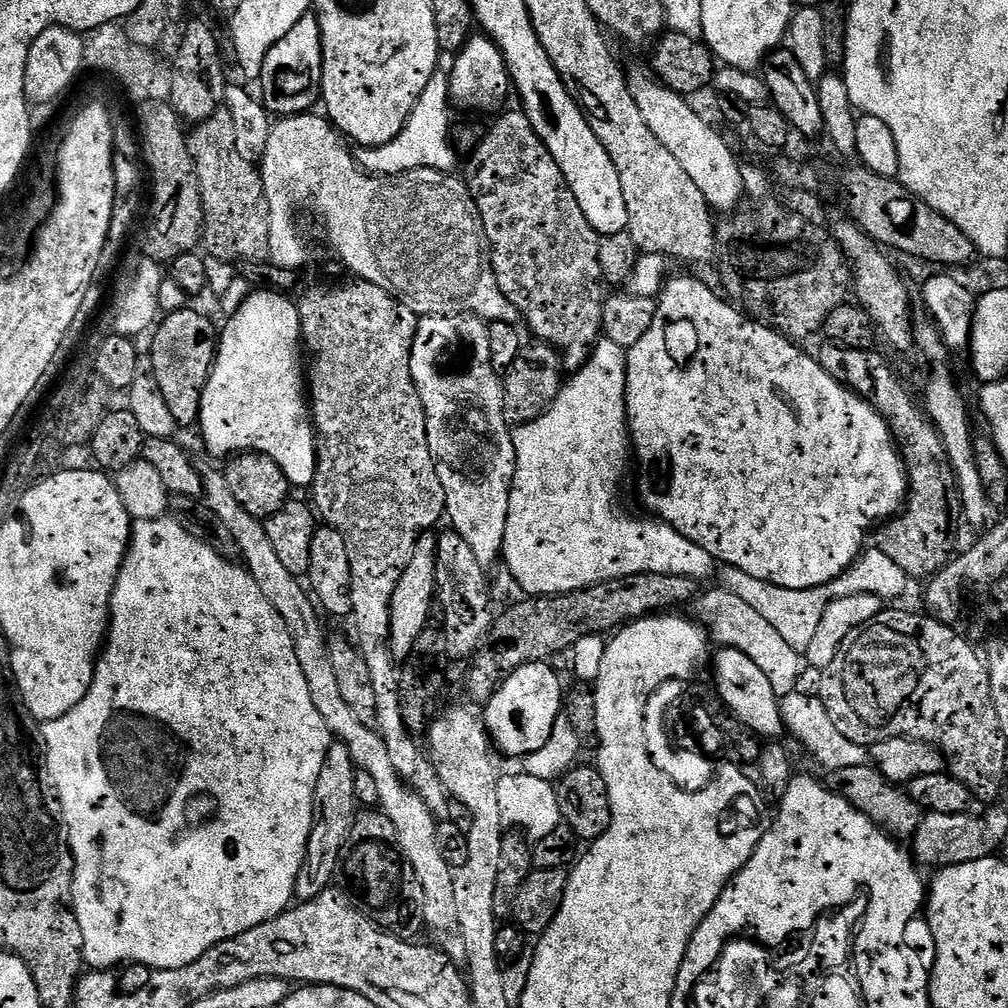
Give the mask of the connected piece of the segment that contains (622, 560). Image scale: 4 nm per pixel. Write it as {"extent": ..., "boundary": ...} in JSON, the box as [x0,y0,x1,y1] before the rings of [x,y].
{"extent":[502,338,717,597],"boundary":[[[603,338],[597,340],[587,362],[578,371],[571,373],[570,379],[561,387],[556,396],[556,401],[537,420],[531,420],[528,424],[518,424],[512,428],[512,441],[516,451],[516,473],[512,479],[512,489],[510,490],[510,510],[506,518],[502,564],[508,567],[513,582],[524,591],[525,597],[557,596],[567,592],[577,592],[607,580],[626,578],[634,574],[678,574],[679,576],[689,576],[691,580],[697,582],[703,582],[712,571],[712,575],[717,571],[717,561],[713,560],[710,554],[706,554],[706,550],[702,550],[702,546],[698,546],[682,534],[678,534],[678,530],[674,530],[670,525],[655,518],[635,520],[626,509],[620,508],[620,483],[624,480],[624,471],[627,470],[628,464],[630,468],[630,437],[628,435],[628,411],[626,410],[627,369],[628,354],[625,348]]]}

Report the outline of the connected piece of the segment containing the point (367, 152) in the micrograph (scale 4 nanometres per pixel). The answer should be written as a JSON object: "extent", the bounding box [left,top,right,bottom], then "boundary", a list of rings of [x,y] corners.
{"extent":[358,71,458,176],"boundary":[[[436,71],[426,82],[426,90],[422,90],[422,98],[414,106],[402,134],[394,138],[386,146],[377,148],[360,148],[358,163],[365,172],[377,176],[397,176],[419,168],[433,168],[439,172],[452,172],[455,169],[458,153],[450,139],[450,123],[448,124],[448,72]]]}

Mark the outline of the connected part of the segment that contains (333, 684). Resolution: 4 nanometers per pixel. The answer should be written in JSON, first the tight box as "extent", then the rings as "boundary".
{"extent":[202,467,466,966],"boundary":[[[205,467],[203,473],[202,499],[210,506],[210,510],[214,510],[214,514],[218,514],[218,518],[222,518],[222,523],[229,528],[230,534],[234,534],[239,559],[254,578],[254,582],[258,582],[262,594],[266,594],[266,602],[270,602],[270,606],[274,606],[274,610],[282,614],[282,622],[286,622],[294,638],[294,654],[298,654],[298,662],[302,665],[302,675],[310,685],[310,698],[314,698],[314,706],[318,709],[318,714],[322,714],[322,722],[326,722],[333,737],[344,744],[346,750],[350,750],[353,765],[359,771],[370,774],[370,778],[374,778],[374,783],[378,786],[379,811],[383,812],[386,818],[390,818],[390,822],[394,822],[396,847],[408,859],[410,866],[414,866],[414,874],[418,874],[418,882],[422,886],[424,922],[427,931],[448,936],[444,944],[442,943],[442,950],[457,966],[466,965],[466,946],[463,945],[463,938],[457,934],[460,928],[458,909],[454,906],[456,873],[451,866],[446,864],[442,850],[439,848],[436,833],[437,817],[432,817],[427,802],[414,789],[404,785],[407,783],[390,763],[390,750],[386,750],[386,742],[380,737],[379,731],[365,726],[354,715],[354,710],[350,710],[346,698],[342,698],[337,676],[334,674],[334,666],[330,666],[329,633],[324,632],[324,624],[320,621],[321,613],[313,597],[306,591],[305,585],[297,576],[290,574],[290,570],[286,570],[286,566],[278,559],[278,553],[274,551],[274,546],[266,535],[264,521],[254,518],[254,514],[246,514],[246,509],[234,498],[234,493],[230,491],[230,485],[226,483],[224,473],[219,467],[217,469]]]}

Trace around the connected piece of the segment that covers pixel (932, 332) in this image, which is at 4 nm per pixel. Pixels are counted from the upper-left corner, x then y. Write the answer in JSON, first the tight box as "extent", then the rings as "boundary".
{"extent":[914,310,994,530],"boundary":[[[920,310],[915,313],[914,327],[916,330],[916,343],[919,351],[924,351],[926,359],[932,363],[932,369],[928,372],[928,389],[922,395],[924,411],[934,422],[938,434],[942,434],[942,442],[946,446],[946,454],[952,463],[952,469],[956,475],[956,485],[960,488],[960,511],[963,523],[972,528],[984,530],[989,527],[988,515],[994,512],[994,505],[988,501],[986,490],[982,486],[982,474],[978,474],[976,455],[974,454],[974,431],[972,424],[968,421],[968,406],[960,394],[960,388],[952,377],[952,372],[944,363],[950,356],[950,349],[942,338],[942,330],[928,315],[927,311]]]}

